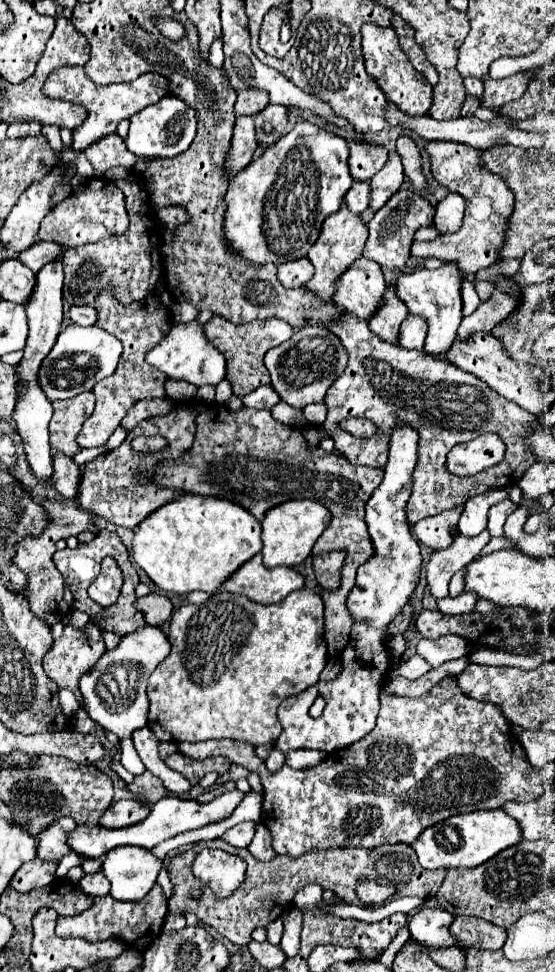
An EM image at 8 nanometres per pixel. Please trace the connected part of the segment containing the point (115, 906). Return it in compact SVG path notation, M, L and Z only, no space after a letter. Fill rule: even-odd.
M156 883L148 895L140 901L134 903L124 903L124 901L116 901L110 895L104 897L96 897L92 901L92 907L72 915L72 917L58 917L58 925L56 925L56 933L60 937L82 937L82 939L110 939L116 937L120 941L124 941L128 947L136 949L136 951L144 951L148 949L148 945L152 945L152 941L162 933L164 927L164 919L166 919L166 903L164 903L164 893L162 887Z

